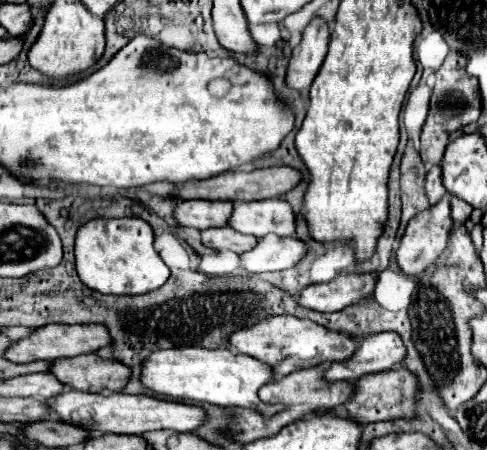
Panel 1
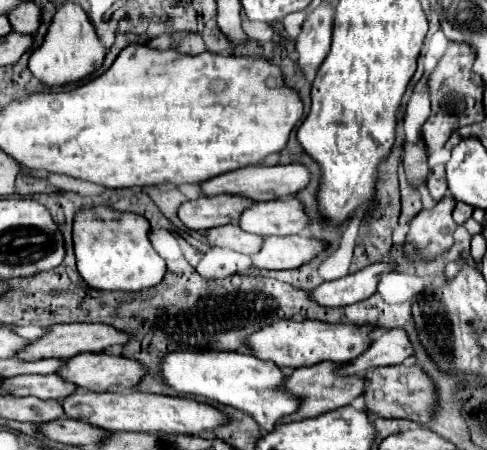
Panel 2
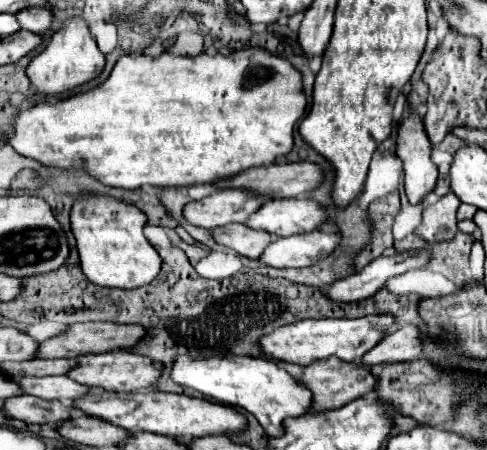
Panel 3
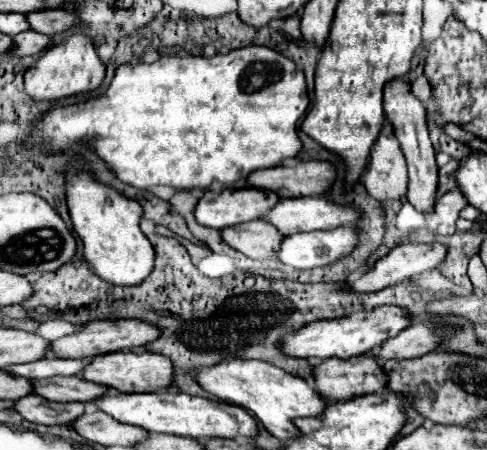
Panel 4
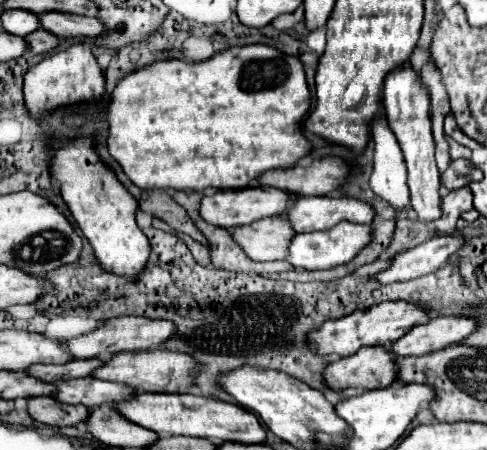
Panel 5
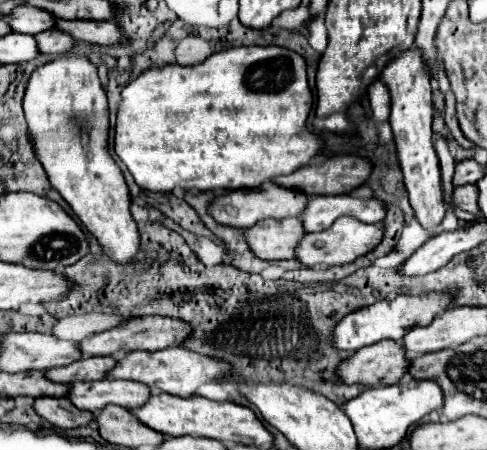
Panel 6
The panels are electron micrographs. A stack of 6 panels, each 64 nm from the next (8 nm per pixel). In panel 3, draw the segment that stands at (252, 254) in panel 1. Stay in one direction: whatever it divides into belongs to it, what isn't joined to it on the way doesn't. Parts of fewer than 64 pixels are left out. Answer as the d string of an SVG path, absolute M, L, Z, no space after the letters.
M314 230L310 234L276 238L266 246L258 260L264 266L272 268L304 268L328 258L338 242L338 234L326 234L320 230Z

